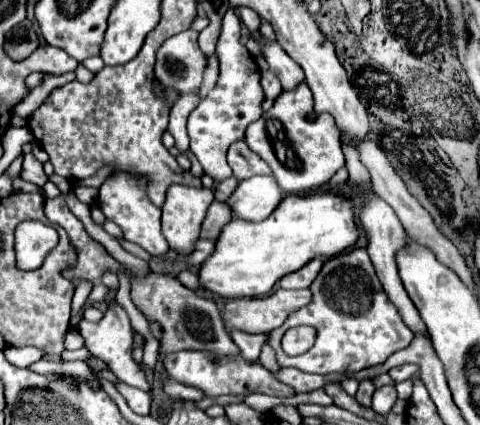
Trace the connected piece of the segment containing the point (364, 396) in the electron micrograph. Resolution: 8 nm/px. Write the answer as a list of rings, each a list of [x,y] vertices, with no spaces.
[[[361,380],[359,390],[357,390],[357,394],[355,394],[355,400],[359,400],[361,406],[369,406],[369,404],[371,404],[371,396],[373,396],[373,392],[375,392],[373,382],[371,382],[371,380]]]

